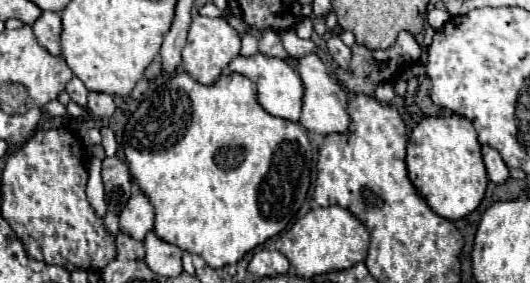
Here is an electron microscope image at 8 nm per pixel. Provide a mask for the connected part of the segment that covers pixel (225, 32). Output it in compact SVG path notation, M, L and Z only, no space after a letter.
M195 16L189 28L187 44L183 48L183 68L199 84L213 84L219 78L219 74L229 66L229 62L239 54L239 50L241 50L241 38L237 30L231 28L223 16L219 18Z

